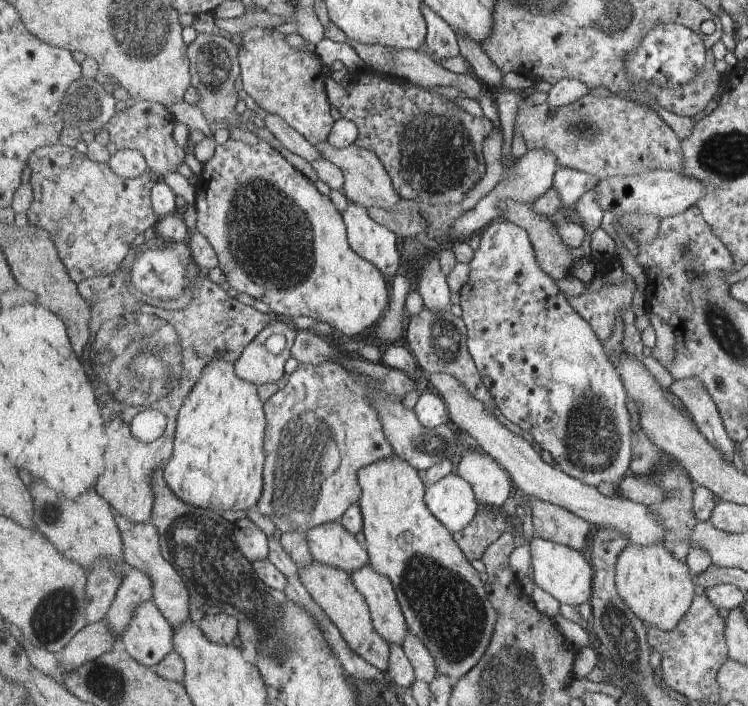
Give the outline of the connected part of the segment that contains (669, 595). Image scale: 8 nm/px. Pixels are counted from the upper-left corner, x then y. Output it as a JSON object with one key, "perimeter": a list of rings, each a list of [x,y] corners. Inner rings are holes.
{"perimeter":[[[631,543],[618,558],[616,583],[626,603],[647,626],[653,625],[666,631],[675,630],[679,626],[700,591],[690,566],[686,561],[680,561],[665,543]]]}

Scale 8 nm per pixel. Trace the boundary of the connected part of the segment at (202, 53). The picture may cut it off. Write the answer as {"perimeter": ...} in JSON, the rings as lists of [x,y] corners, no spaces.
{"perimeter":[[[198,33],[195,40],[188,44],[188,55],[190,56],[192,86],[199,92],[199,102],[196,105],[202,109],[207,121],[223,120],[231,128],[251,130],[253,123],[248,120],[245,124],[240,124],[237,121],[239,115],[235,113],[235,106],[239,102],[235,80],[242,76],[239,45],[225,36]]]}

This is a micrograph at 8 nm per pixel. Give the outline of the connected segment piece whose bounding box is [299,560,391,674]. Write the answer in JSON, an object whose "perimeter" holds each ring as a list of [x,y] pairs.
{"perimeter":[[[313,561],[310,565],[303,565],[300,579],[311,596],[317,601],[328,617],[343,633],[349,646],[360,654],[367,662],[376,666],[387,674],[390,667],[390,645],[375,628],[374,618],[370,606],[362,592],[355,586],[352,575],[345,569],[331,566],[327,563]]]}

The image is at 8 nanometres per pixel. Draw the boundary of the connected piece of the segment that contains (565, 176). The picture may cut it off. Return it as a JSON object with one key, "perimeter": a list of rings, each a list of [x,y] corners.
{"perimeter":[[[559,166],[554,176],[554,186],[561,193],[565,206],[571,205],[574,209],[579,198],[600,182],[601,178],[597,175],[571,167]]]}

